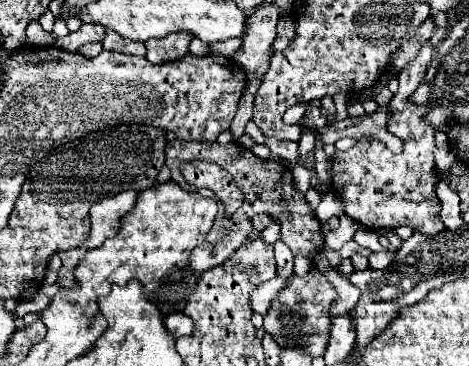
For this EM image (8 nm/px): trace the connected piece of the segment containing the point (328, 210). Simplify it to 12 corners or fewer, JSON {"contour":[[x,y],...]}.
{"contour":[[326,193],[314,213],[320,221],[342,217],[340,195]]}

